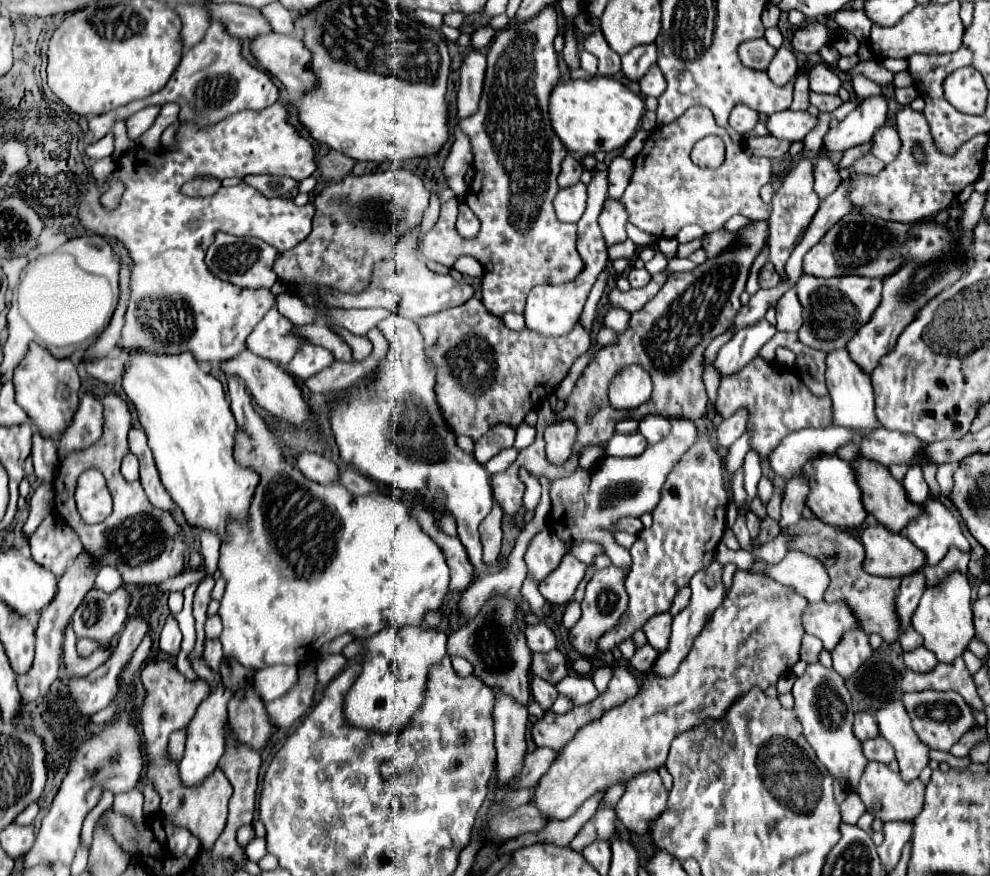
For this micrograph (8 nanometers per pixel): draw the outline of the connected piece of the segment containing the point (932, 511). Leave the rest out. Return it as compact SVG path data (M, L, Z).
M929 495L921 503L923 511L907 525L907 537L925 553L925 563L939 563L949 545L959 547L961 551L969 551L969 541L965 539L959 521L937 497Z

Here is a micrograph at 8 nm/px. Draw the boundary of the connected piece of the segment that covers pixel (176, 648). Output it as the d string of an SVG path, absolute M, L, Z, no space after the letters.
M169 615L165 625L163 625L163 631L161 631L161 639L159 639L159 649L167 655L167 657L177 657L179 651L181 651L181 631L177 627L177 621Z

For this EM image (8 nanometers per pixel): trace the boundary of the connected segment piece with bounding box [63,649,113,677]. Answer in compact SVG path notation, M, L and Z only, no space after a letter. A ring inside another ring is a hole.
M69 651L69 653L63 653L65 655L65 669L71 673L71 677L81 677L87 675L95 667L99 667L107 657L109 657L111 651L95 651L93 655L88 657L79 657L77 651Z

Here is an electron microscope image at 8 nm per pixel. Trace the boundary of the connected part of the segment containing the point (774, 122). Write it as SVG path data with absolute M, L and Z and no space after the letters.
M781 111L781 113L773 113L767 119L767 127L769 133L777 139L787 139L787 141L803 141L805 135L809 131L813 131L817 127L819 119L807 111Z

